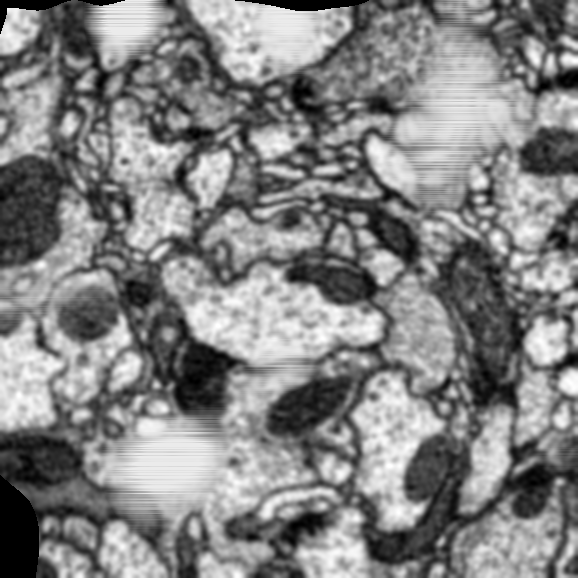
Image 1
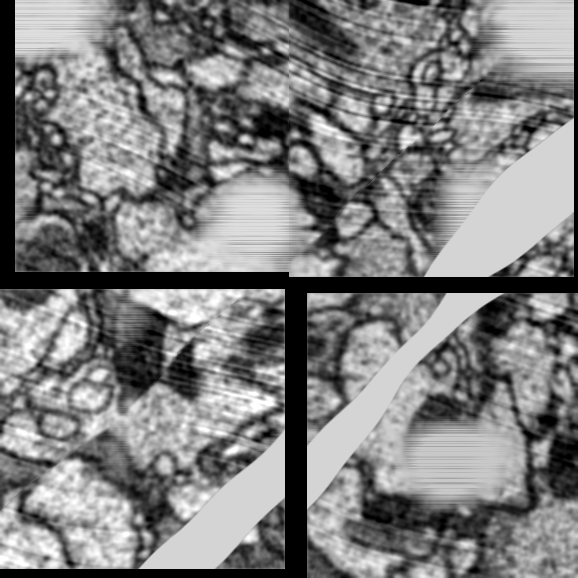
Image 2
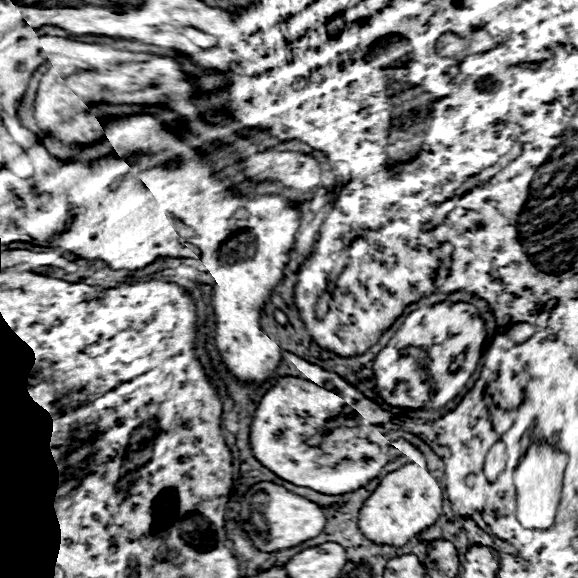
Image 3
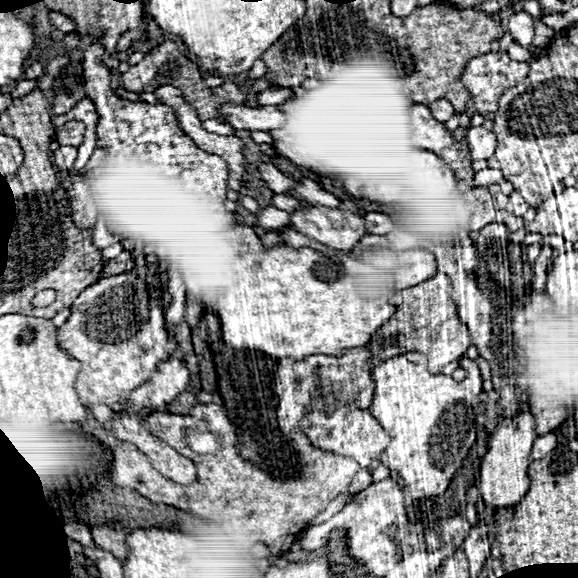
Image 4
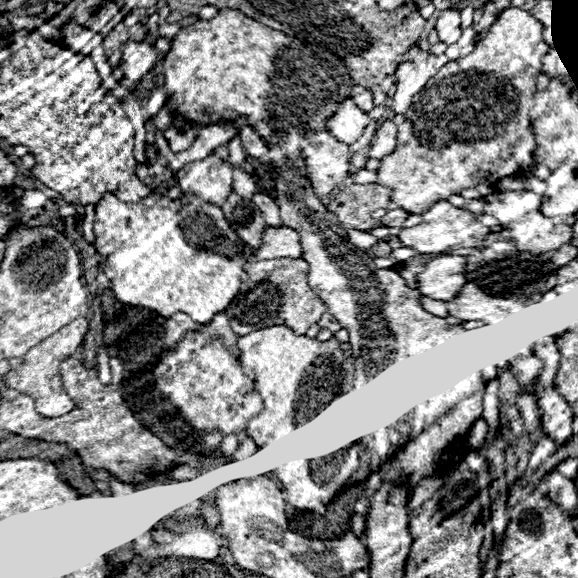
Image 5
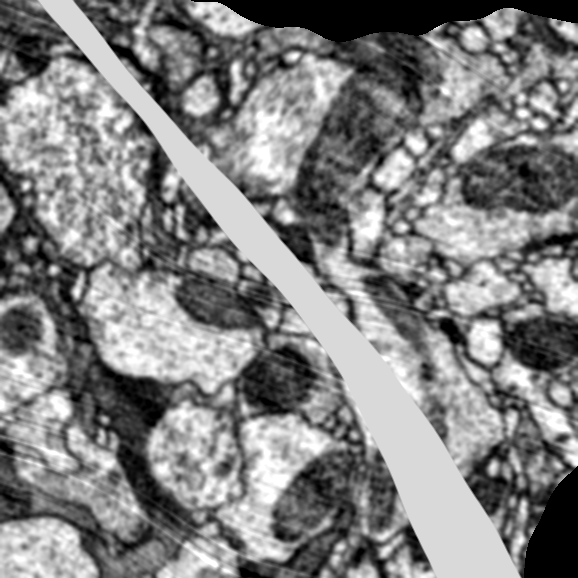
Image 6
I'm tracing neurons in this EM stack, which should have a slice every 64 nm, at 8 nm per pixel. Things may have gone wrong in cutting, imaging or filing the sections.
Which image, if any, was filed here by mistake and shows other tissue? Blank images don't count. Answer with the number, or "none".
3

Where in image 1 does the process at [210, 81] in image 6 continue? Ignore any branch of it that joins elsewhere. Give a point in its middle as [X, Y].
[274, 141]

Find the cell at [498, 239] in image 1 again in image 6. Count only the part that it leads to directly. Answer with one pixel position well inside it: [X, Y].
[437, 276]

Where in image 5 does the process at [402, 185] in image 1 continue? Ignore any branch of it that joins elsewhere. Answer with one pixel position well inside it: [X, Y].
[328, 159]

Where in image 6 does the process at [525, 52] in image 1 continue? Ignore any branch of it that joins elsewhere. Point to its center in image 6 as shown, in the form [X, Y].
[544, 97]

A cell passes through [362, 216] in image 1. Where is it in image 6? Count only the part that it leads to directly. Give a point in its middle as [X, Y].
[250, 272]

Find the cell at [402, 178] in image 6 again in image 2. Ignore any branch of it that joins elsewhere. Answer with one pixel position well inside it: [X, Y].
[353, 110]

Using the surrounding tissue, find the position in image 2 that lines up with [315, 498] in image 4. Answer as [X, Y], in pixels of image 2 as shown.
[222, 421]

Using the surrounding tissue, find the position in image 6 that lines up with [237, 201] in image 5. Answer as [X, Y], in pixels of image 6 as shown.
[249, 284]

